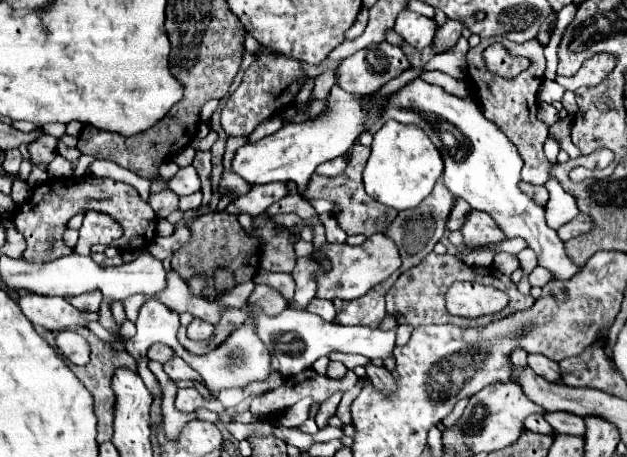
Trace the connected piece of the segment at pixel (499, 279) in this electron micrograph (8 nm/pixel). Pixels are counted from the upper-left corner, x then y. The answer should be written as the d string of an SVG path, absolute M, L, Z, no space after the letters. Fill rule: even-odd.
M431 252L427 258L423 258L421 264L409 268L407 272L403 272L395 286L387 292L387 312L393 314L397 318L399 324L411 324L411 326L421 326L421 324L455 324L459 328L471 328L471 326L487 326L495 320L501 320L505 316L511 316L515 312L525 310L525 300L517 300L517 286L513 284L513 280L505 274L501 274L499 270L489 270L489 268L473 268L467 266L465 262L457 260L457 256L451 254L435 254ZM455 280L469 280L469 282L479 282L479 284L489 284L499 288L501 292L505 292L509 296L509 304L503 312L497 314L489 314L489 316L479 316L475 320L467 320L461 316L453 316L445 310L445 292L447 288L455 282Z

